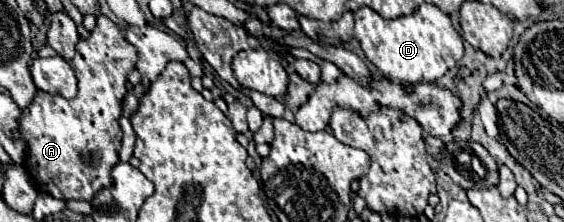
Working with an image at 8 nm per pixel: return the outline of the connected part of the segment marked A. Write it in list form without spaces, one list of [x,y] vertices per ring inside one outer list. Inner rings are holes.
[[[107,16],[97,18],[97,28],[91,32],[87,40],[81,40],[77,44],[77,54],[73,58],[75,62],[75,76],[79,80],[79,92],[75,98],[67,100],[63,96],[53,96],[47,92],[35,94],[35,100],[23,110],[19,118],[19,134],[27,144],[27,156],[25,156],[25,168],[31,178],[31,184],[41,192],[49,194],[57,200],[69,202],[69,200],[85,200],[91,202],[95,194],[103,188],[111,188],[111,170],[119,162],[119,144],[121,144],[121,128],[119,128],[119,116],[121,116],[121,100],[127,94],[127,74],[135,68],[137,62],[137,50],[123,38],[119,26],[115,26]]]

